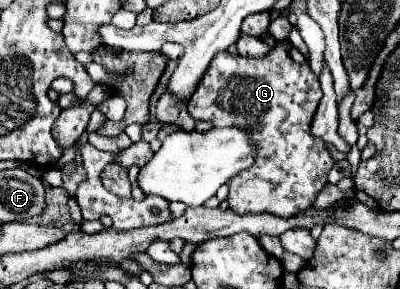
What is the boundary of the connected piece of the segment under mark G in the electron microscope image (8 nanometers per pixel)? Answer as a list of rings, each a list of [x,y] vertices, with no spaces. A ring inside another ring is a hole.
[[[285,41],[285,43],[277,43],[277,47],[271,49],[269,55],[265,55],[265,57],[261,57],[261,59],[247,59],[247,57],[241,57],[241,55],[233,57],[233,55],[229,55],[227,51],[225,51],[225,53],[217,53],[217,57],[213,57],[209,69],[205,71],[203,81],[199,83],[197,91],[193,93],[188,104],[188,112],[195,121],[209,121],[213,127],[233,127],[233,125],[237,125],[237,129],[241,127],[241,129],[249,129],[249,133],[253,133],[253,145],[257,145],[257,161],[253,161],[253,165],[251,165],[249,169],[237,173],[237,177],[229,179],[229,183],[227,183],[227,187],[229,187],[229,197],[227,197],[229,209],[235,211],[235,213],[239,213],[239,215],[245,215],[245,213],[271,213],[271,215],[277,215],[277,217],[293,217],[293,215],[301,213],[301,209],[309,209],[309,205],[313,205],[315,197],[319,195],[319,191],[327,185],[327,175],[329,175],[329,171],[333,169],[333,165],[337,163],[337,161],[331,157],[329,149],[325,147],[325,141],[321,141],[319,137],[313,137],[313,135],[311,135],[313,113],[317,111],[317,105],[319,105],[321,97],[323,97],[321,87],[319,87],[319,79],[317,79],[317,75],[313,75],[309,63],[303,63],[303,65],[295,63],[295,61],[289,57],[289,51],[287,51],[287,49],[289,49],[289,43],[287,43],[287,41]]]

